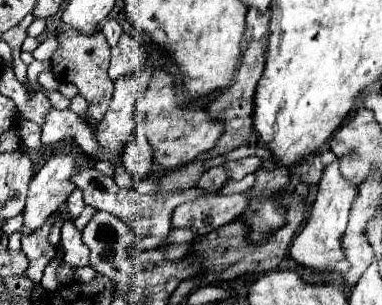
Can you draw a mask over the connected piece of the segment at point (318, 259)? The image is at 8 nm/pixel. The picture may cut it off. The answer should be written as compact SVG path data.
M334 161L330 167L326 167L324 177L318 185L318 197L312 207L312 215L308 223L292 241L290 255L298 265L304 265L318 273L346 273L348 271L348 261L344 259L344 253L342 253L342 235L348 225L348 213L350 213L354 197L356 197L356 189L346 179L340 177L338 161Z

